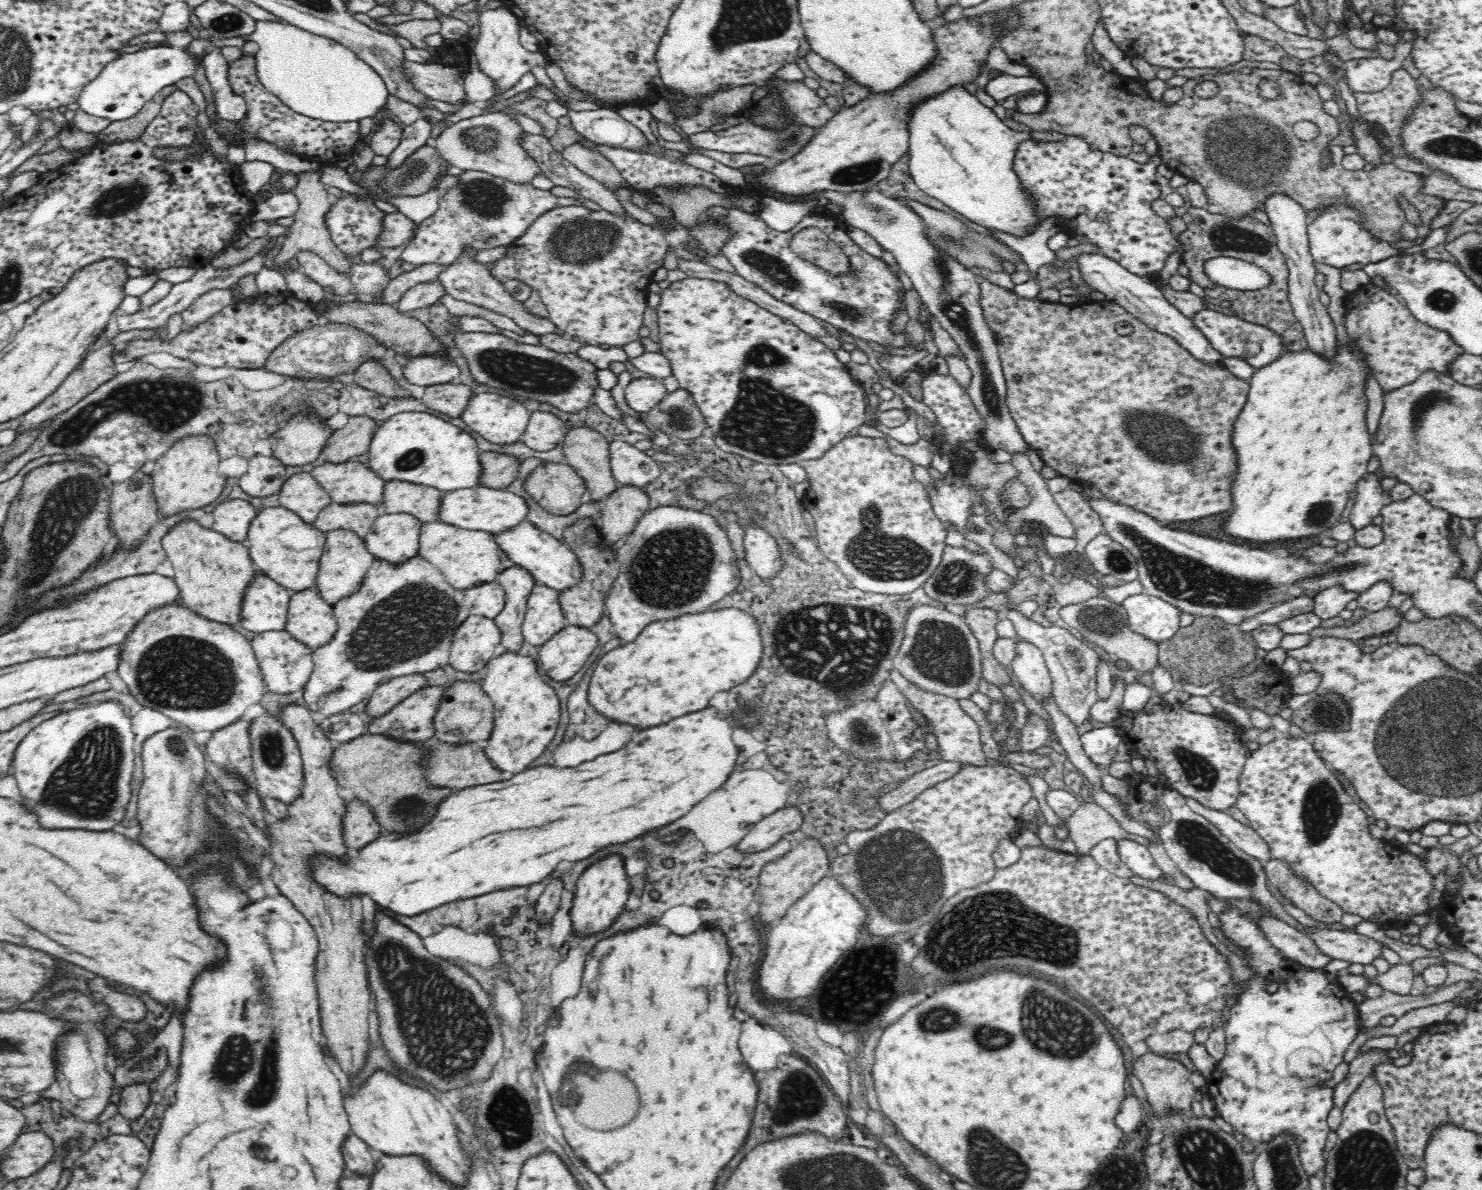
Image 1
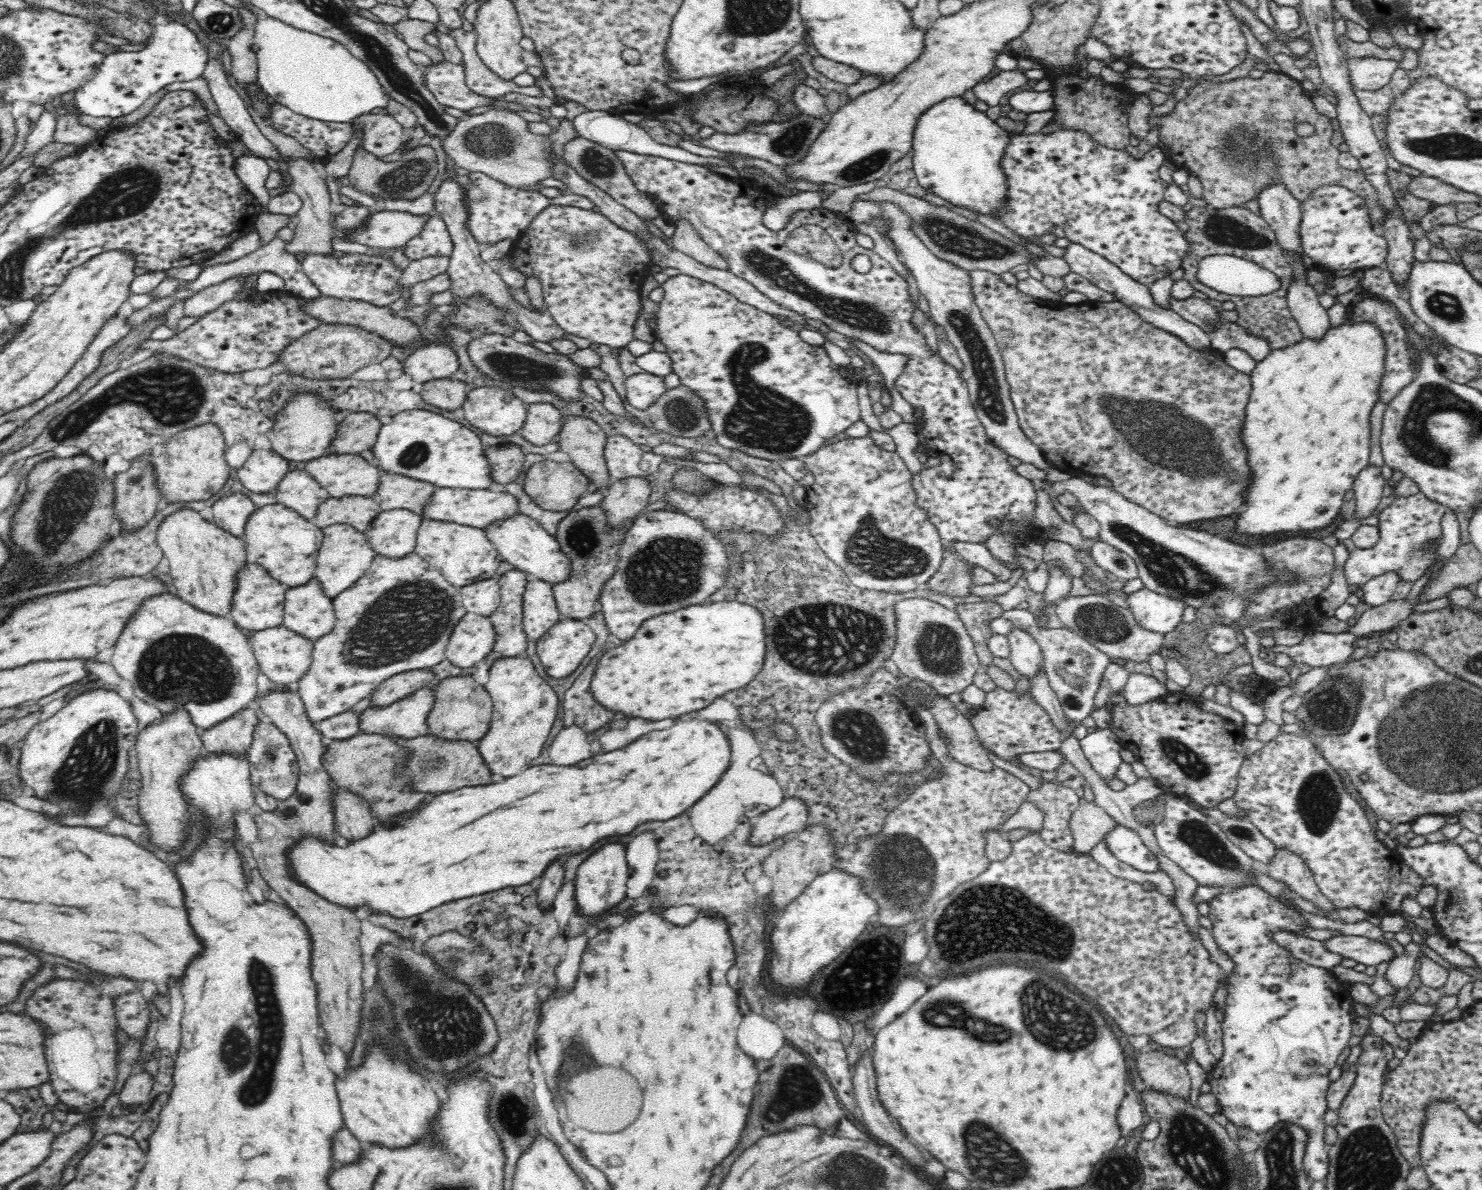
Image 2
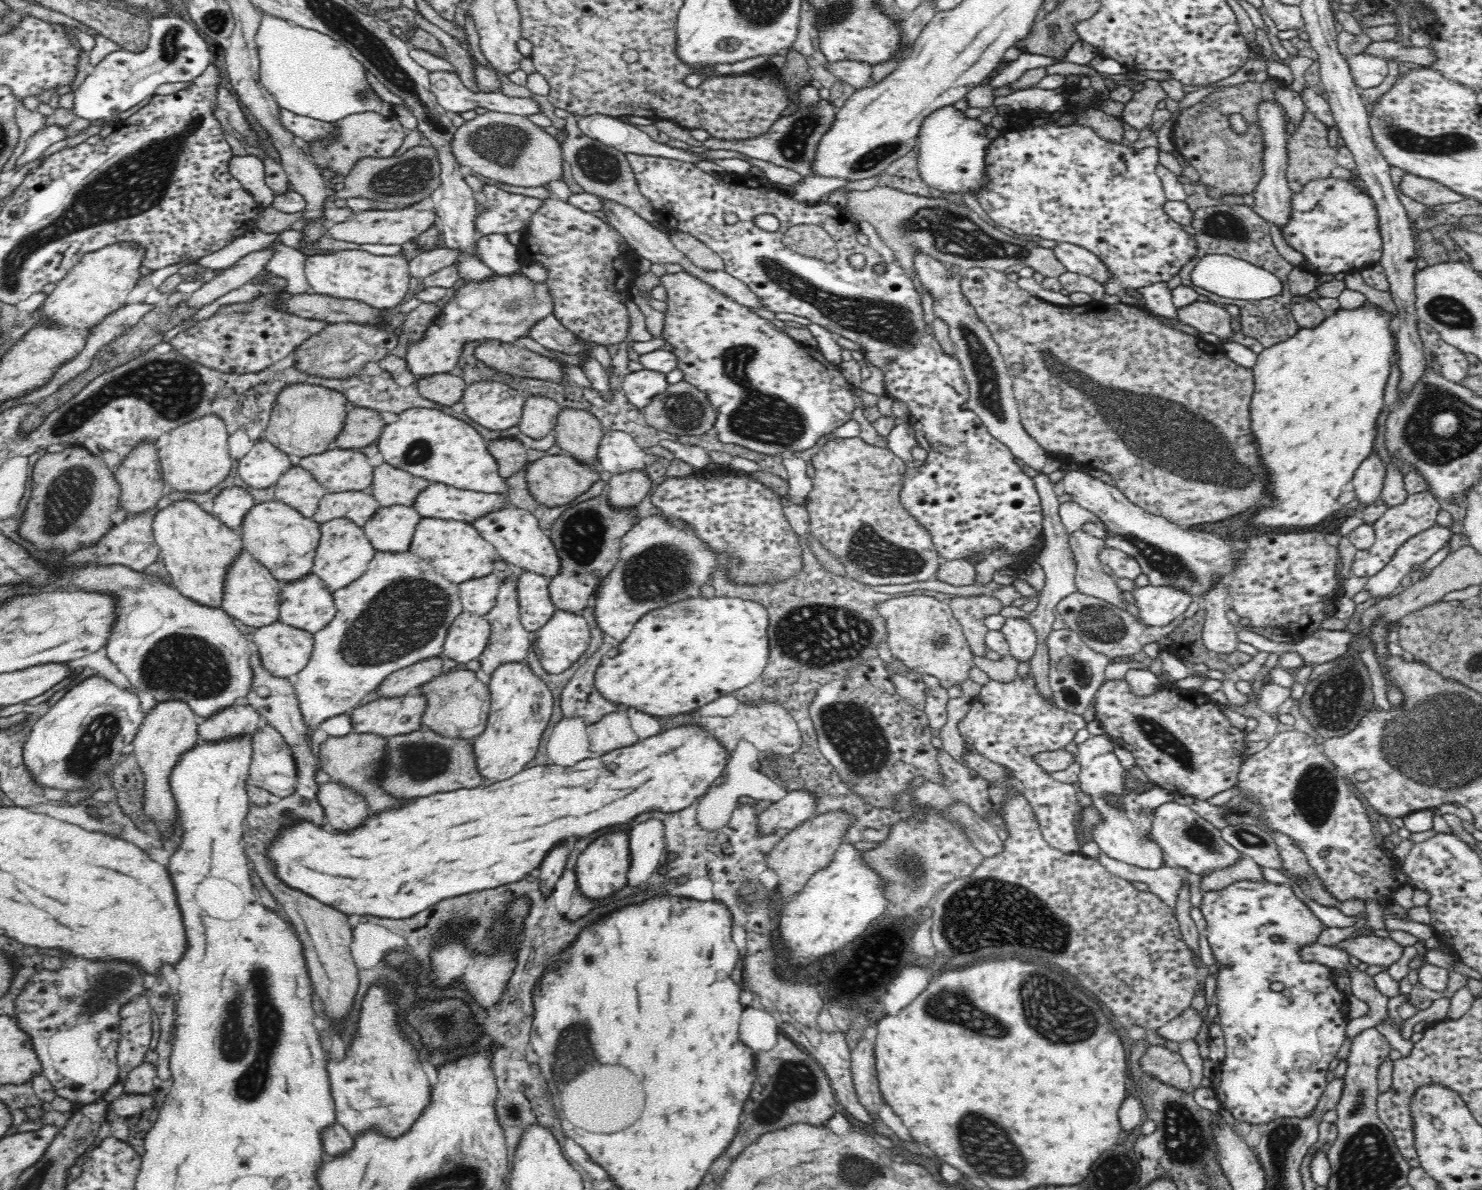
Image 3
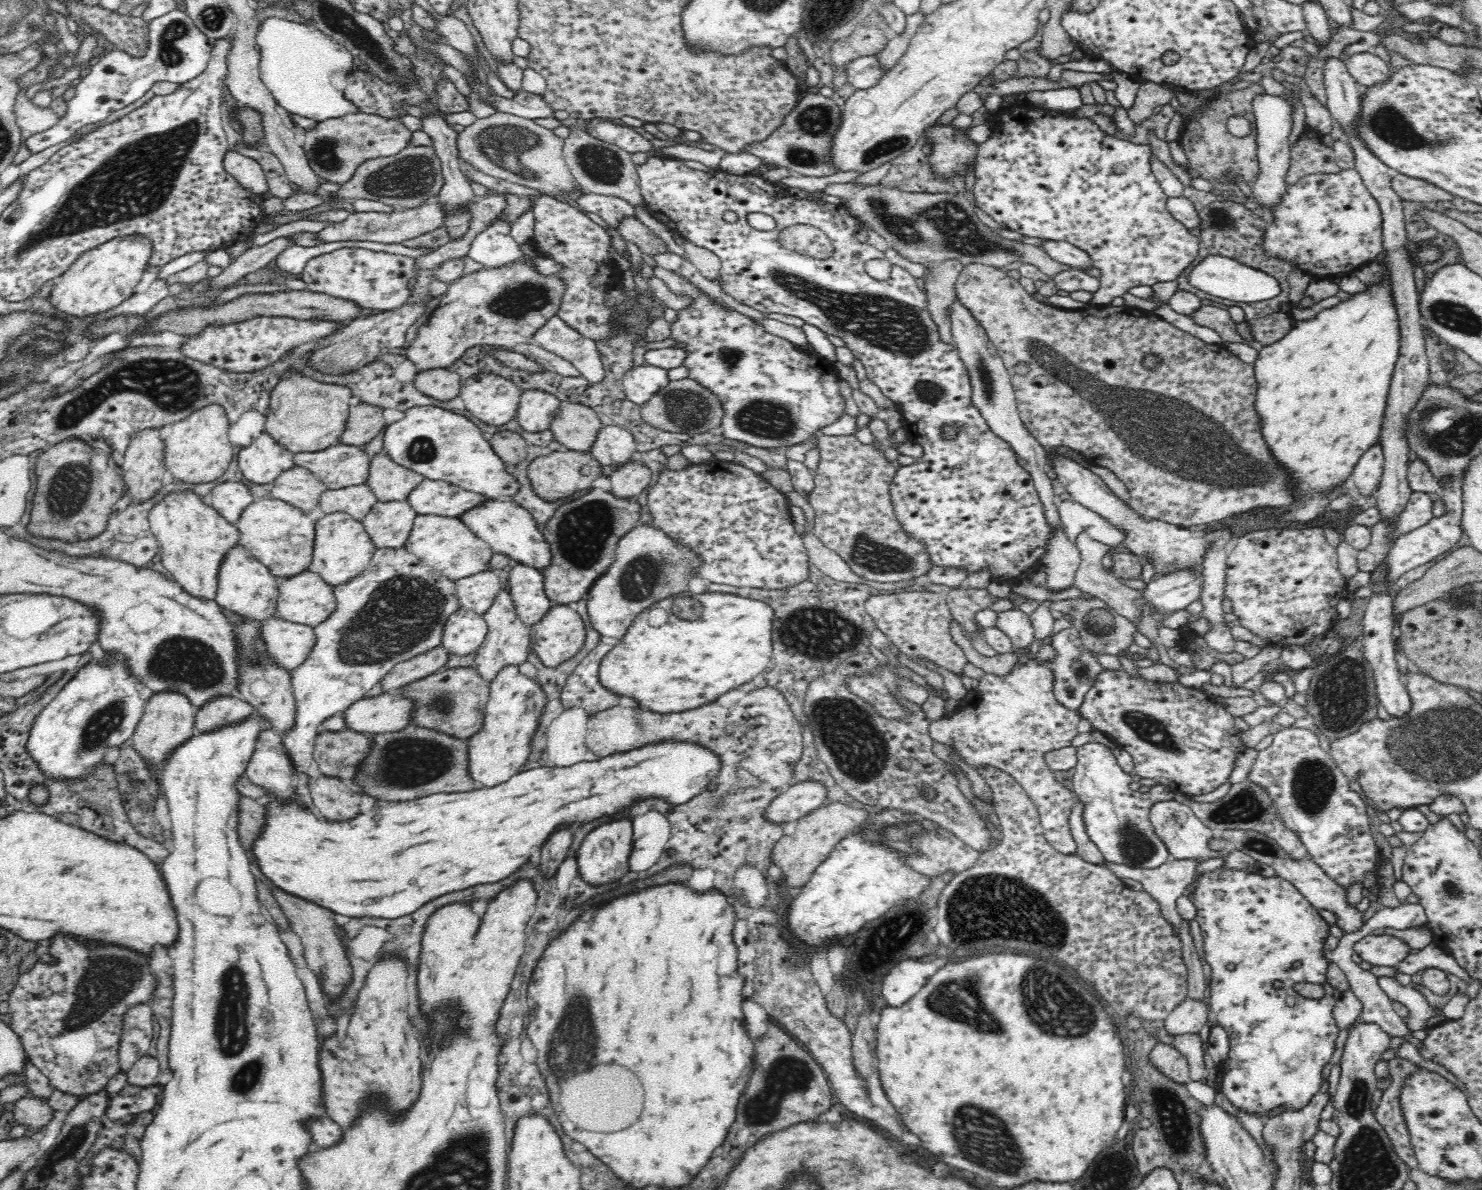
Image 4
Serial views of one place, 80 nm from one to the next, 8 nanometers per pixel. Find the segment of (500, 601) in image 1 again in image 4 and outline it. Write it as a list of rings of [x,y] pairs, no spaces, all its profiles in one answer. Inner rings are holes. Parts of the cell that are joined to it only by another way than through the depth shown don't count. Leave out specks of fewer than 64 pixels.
[[[492,570],[460,578],[455,581],[459,606],[469,608],[483,615],[502,591],[500,580]]]

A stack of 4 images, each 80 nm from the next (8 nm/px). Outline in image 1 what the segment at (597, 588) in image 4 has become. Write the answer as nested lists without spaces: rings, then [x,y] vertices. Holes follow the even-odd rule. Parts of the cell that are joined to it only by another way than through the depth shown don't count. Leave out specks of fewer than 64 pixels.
[[[660,506],[647,511],[616,548],[615,557],[619,564],[618,576],[604,598],[604,608],[615,634],[626,643],[632,642],[650,622],[710,609],[714,602],[735,590],[740,580],[736,554],[718,522],[708,512],[702,514],[680,506]]]

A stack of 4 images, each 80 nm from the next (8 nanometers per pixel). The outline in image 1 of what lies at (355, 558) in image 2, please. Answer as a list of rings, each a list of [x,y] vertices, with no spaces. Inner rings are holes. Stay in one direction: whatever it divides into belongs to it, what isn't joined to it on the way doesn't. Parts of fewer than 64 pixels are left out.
[[[345,528],[328,530],[325,533],[325,544],[315,580],[322,598],[328,604],[334,605],[342,598],[350,596],[354,590],[358,590],[358,586],[362,584],[362,578],[376,560],[377,558],[371,552],[368,552],[365,540],[360,538],[353,530],[346,530]]]

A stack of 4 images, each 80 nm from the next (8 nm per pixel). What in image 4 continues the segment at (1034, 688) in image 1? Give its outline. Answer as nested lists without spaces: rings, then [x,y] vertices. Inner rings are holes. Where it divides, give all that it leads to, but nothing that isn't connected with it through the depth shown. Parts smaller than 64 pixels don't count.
[[[1014,606],[1010,610],[1002,610],[1002,612],[996,613],[995,626],[1010,637],[1013,648],[1026,648],[1032,644],[1034,631],[1028,614]]]

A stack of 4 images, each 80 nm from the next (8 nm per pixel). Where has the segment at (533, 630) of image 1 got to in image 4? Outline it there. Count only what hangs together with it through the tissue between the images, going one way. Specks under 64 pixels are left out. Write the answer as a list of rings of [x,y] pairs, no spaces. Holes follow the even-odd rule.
[[[518,562],[508,572],[507,580],[510,585],[508,592],[518,618],[530,627],[538,622],[554,603],[546,596],[544,577],[538,569]]]

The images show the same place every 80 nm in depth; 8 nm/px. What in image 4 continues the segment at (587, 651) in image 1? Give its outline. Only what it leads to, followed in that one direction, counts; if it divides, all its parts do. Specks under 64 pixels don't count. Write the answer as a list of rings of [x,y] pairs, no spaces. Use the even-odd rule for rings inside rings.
[[[553,603],[548,612],[530,626],[530,644],[546,666],[570,659],[586,640],[584,622],[567,604]]]

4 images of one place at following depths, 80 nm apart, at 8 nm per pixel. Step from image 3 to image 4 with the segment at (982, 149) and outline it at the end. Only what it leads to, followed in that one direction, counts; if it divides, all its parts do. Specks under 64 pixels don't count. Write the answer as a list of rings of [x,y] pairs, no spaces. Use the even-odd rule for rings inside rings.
[[[951,125],[947,126],[932,126],[926,130],[927,139],[932,141],[932,155],[929,156],[929,162],[933,166],[933,170],[941,176],[941,178],[954,178],[968,172],[968,164],[974,164],[976,158],[976,146],[974,142],[970,142],[963,132],[955,132]]]

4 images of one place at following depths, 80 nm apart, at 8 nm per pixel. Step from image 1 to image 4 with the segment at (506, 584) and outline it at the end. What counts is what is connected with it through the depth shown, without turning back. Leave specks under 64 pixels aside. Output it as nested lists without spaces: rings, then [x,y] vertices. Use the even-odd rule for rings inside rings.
[[[500,591],[490,608],[483,614],[487,624],[487,632],[484,642],[476,650],[475,669],[486,680],[494,680],[494,677],[507,666],[520,666],[528,660],[530,654],[530,627],[520,621],[512,597],[507,591]]]

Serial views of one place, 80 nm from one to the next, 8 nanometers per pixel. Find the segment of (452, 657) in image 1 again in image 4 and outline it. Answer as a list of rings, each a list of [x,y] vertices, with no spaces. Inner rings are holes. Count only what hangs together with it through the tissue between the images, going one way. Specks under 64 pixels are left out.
[[[459,606],[455,613],[448,616],[442,630],[442,642],[449,654],[466,656],[476,652],[487,632],[483,615]]]

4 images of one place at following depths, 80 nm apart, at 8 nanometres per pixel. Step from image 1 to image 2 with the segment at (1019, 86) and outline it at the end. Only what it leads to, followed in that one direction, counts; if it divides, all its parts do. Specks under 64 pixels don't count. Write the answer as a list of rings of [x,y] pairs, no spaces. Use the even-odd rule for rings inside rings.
[[[1016,57],[1017,65],[1013,70],[1002,70],[987,82],[979,82],[971,88],[976,101],[988,106],[996,106],[1007,92],[1024,86],[1027,76],[1024,73],[1034,68],[1044,69],[1045,64],[1039,58]]]

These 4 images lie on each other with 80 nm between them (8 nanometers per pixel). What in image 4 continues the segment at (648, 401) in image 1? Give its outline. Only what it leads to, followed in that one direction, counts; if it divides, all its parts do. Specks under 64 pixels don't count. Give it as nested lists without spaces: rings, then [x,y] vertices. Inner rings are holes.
[[[642,364],[642,366],[634,366],[624,374],[622,387],[628,400],[642,405],[669,382],[666,369],[652,364]]]

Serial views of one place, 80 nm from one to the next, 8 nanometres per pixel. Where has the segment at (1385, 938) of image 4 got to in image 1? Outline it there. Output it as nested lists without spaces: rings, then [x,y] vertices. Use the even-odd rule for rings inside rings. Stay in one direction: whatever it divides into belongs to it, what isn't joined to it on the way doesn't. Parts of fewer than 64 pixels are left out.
[[[1308,927],[1307,935],[1314,940],[1319,949],[1329,956],[1330,960],[1348,960],[1354,964],[1372,964],[1382,957],[1382,944],[1377,940],[1338,930]]]

